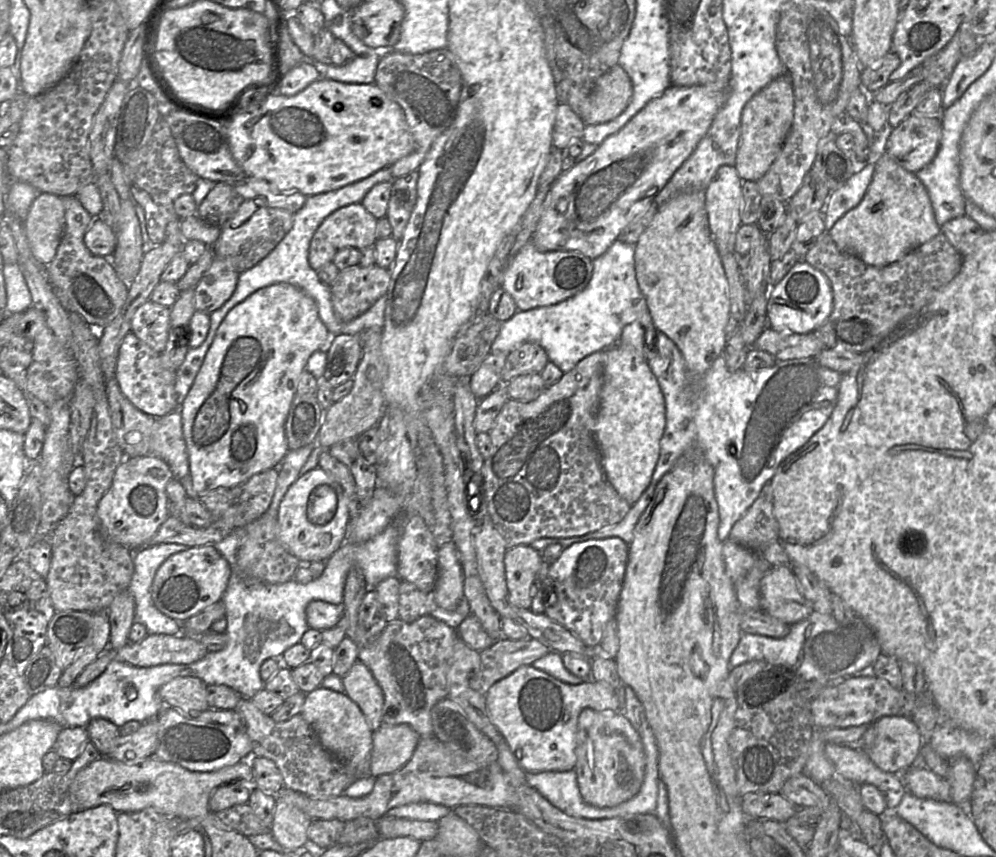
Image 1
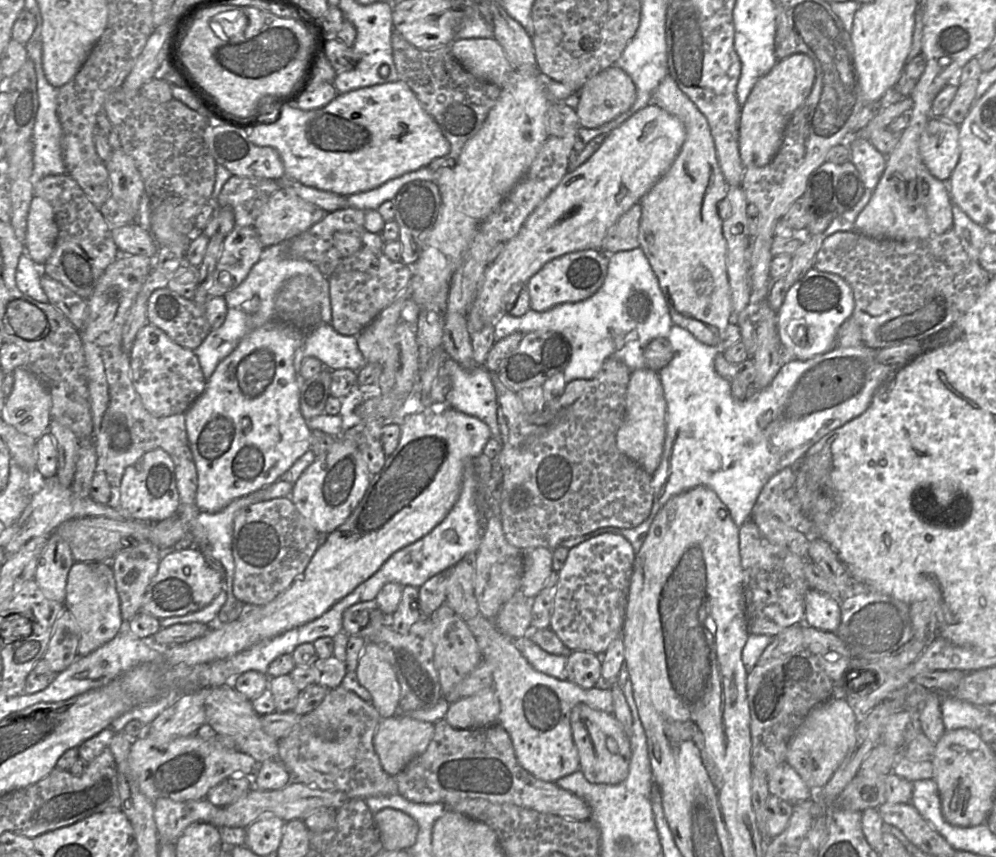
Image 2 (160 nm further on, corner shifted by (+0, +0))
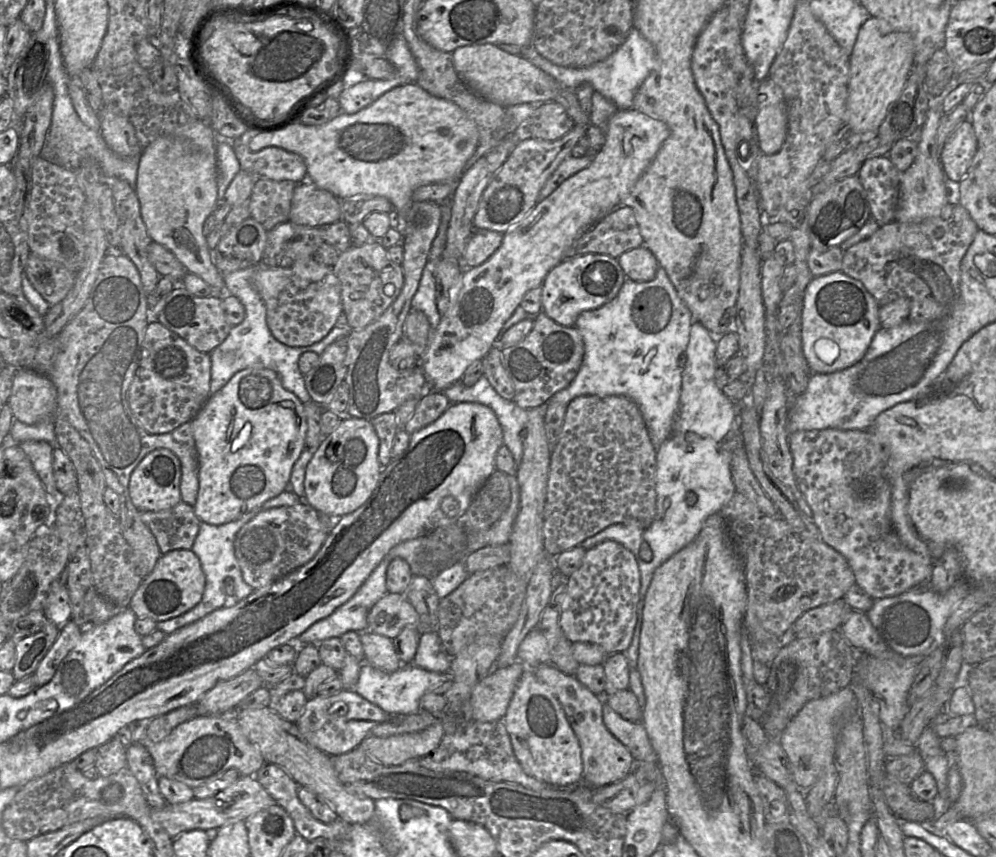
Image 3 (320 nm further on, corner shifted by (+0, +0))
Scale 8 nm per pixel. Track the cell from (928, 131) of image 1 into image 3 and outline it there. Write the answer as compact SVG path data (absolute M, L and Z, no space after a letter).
M968 119L953 131L940 152L946 178L960 182L966 176L976 151L977 138Z

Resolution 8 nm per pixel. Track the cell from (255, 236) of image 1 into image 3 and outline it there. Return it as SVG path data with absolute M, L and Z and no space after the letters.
M309 180L294 189L288 221L299 225L322 226L342 219L338 198Z

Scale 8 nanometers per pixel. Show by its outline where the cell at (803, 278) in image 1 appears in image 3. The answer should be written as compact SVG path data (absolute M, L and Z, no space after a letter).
M841 271L813 277L802 297L802 349L814 373L849 368L866 354L880 329L880 305L858 280Z

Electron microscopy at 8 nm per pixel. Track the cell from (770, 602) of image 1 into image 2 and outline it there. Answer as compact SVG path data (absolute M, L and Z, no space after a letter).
M815 589L806 593L804 624L818 630L836 632L840 621L839 600Z

